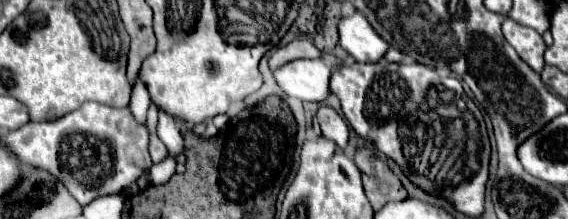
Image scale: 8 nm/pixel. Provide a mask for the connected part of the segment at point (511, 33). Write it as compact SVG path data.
M506 17L502 23L502 33L506 41L516 49L520 59L528 63L536 73L542 73L544 69L544 51L546 43L540 33L520 25L518 21L512 21L512 17Z

